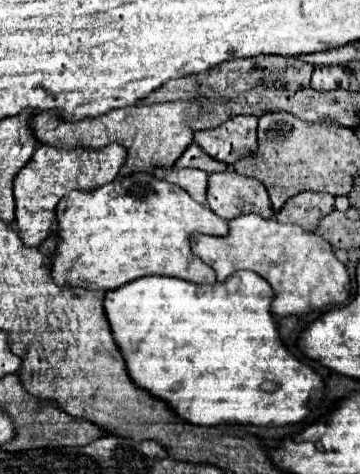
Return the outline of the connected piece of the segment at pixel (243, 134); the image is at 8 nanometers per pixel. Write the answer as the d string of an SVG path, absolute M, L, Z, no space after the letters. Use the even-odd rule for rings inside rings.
M238 115L224 121L216 129L194 133L194 141L214 159L232 165L234 161L256 151L258 117Z

